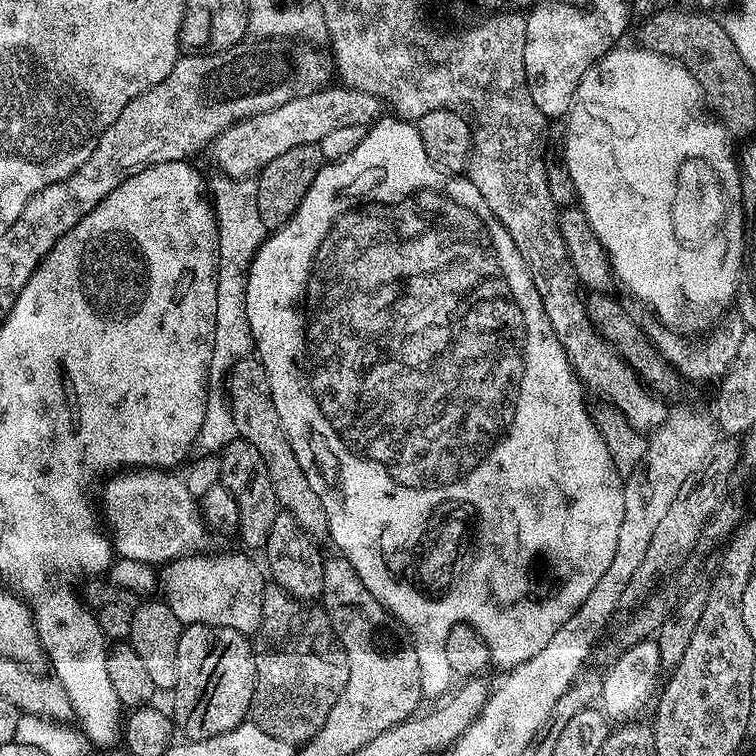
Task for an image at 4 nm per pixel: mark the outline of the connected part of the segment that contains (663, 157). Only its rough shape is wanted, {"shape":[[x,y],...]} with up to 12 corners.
{"shape":[[617,46],[564,168],[614,280],[704,330],[740,166],[679,60]]}

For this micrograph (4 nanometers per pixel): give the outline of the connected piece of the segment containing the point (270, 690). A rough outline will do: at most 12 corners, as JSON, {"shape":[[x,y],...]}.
{"shape":[[276,583],[254,634],[251,723],[304,745],[350,678],[319,603]]}

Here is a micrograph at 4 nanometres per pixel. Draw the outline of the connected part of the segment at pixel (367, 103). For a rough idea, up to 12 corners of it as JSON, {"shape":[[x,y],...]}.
{"shape":[[329,86],[227,128],[210,145],[233,181],[278,154],[367,129],[386,104]]}

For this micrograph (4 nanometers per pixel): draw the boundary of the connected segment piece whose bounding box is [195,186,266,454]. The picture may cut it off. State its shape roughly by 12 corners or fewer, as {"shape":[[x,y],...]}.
{"shape":[[256,197],[214,200],[216,297],[208,397],[195,447],[237,440],[224,381],[253,351],[248,267],[266,239]]}

